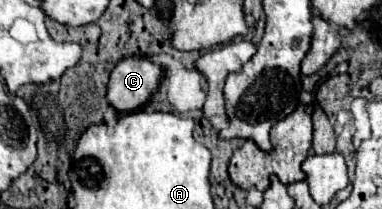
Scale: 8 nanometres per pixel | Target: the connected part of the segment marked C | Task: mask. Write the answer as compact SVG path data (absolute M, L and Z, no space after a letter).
M123 58L111 72L107 100L117 112L135 112L157 90L161 66L139 58Z

